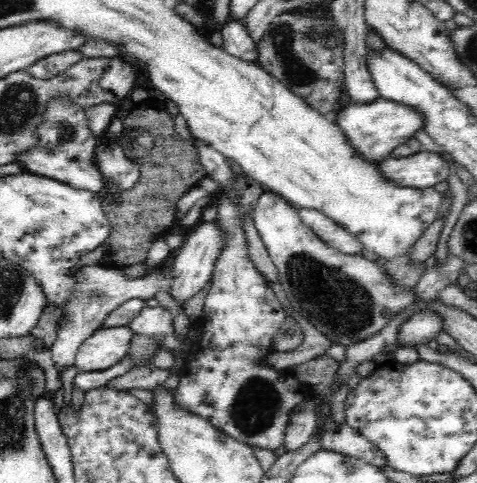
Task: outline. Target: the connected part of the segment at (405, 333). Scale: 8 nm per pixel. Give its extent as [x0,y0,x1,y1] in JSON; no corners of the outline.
[400,311,446,345]

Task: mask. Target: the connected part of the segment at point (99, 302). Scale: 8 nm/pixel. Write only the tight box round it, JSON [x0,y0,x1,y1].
[51,263,173,381]

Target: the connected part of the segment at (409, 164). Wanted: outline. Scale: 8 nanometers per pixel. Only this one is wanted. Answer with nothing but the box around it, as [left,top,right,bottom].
[379,151,453,188]

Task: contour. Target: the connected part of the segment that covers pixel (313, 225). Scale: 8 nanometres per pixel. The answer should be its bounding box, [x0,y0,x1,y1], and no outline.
[298,208,363,254]

